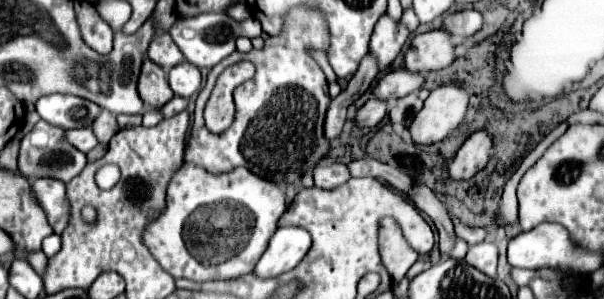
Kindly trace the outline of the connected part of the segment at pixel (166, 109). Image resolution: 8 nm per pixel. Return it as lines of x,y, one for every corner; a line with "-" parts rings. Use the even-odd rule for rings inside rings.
176,95
176,97
172,97
172,99
162,107
162,113
164,113
164,117
172,117
172,115
184,111
186,107
188,107
188,101

